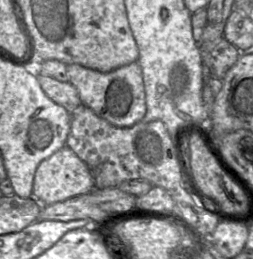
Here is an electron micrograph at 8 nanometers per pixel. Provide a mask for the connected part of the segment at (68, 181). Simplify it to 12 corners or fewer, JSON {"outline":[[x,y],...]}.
{"outline":[[66,145],[38,165],[32,195],[51,205],[94,189]]}

